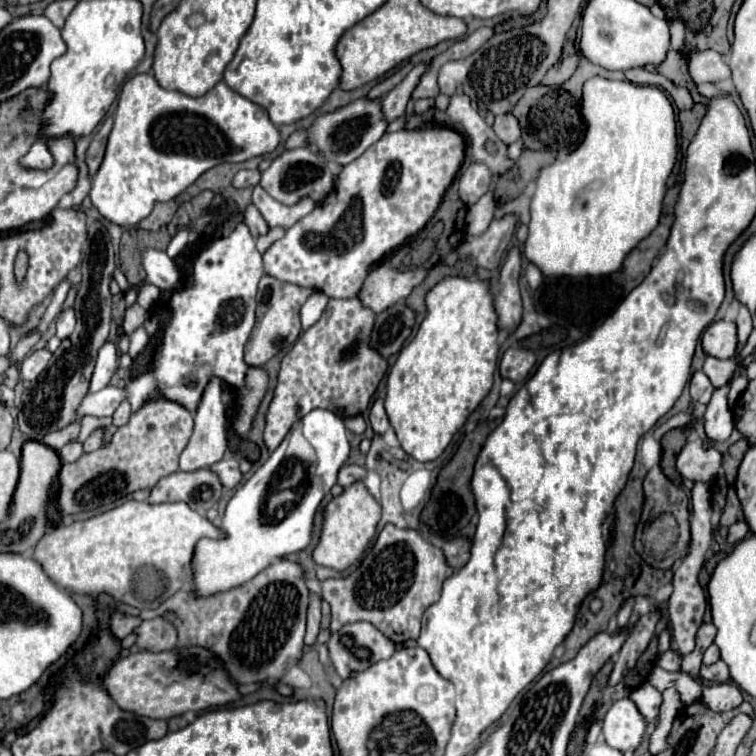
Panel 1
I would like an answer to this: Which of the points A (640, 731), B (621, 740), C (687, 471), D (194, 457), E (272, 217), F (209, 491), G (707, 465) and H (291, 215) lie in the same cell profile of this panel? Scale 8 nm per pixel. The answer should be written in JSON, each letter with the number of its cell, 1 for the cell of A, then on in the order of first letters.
{"A":1,"B":1,"C":2,"D":3,"E":4,"F":5,"G":2,"H":4}

